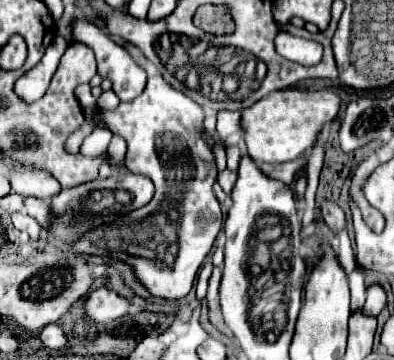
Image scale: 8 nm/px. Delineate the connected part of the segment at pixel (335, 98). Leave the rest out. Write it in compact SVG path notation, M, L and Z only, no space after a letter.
M285 88L243 110L247 152L255 162L289 162L313 148L323 128L335 120L341 98L333 90Z

